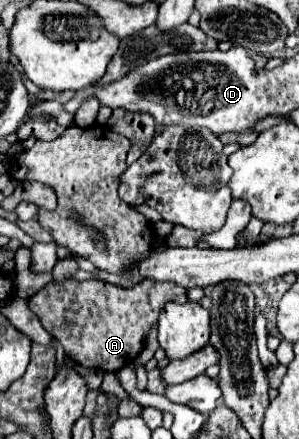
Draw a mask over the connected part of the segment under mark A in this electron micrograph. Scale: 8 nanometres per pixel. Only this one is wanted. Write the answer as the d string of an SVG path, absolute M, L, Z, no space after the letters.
M71 279L71 281L49 283L45 289L41 289L29 299L29 305L31 311L39 317L41 325L63 345L65 355L69 355L75 363L83 367L95 367L101 371L119 371L121 367L133 363L137 355L143 351L149 327L157 323L159 311L169 301L185 303L187 289L181 285L169 285L167 281L147 281L147 279L133 289L121 289L97 279L87 279L87 281Z

